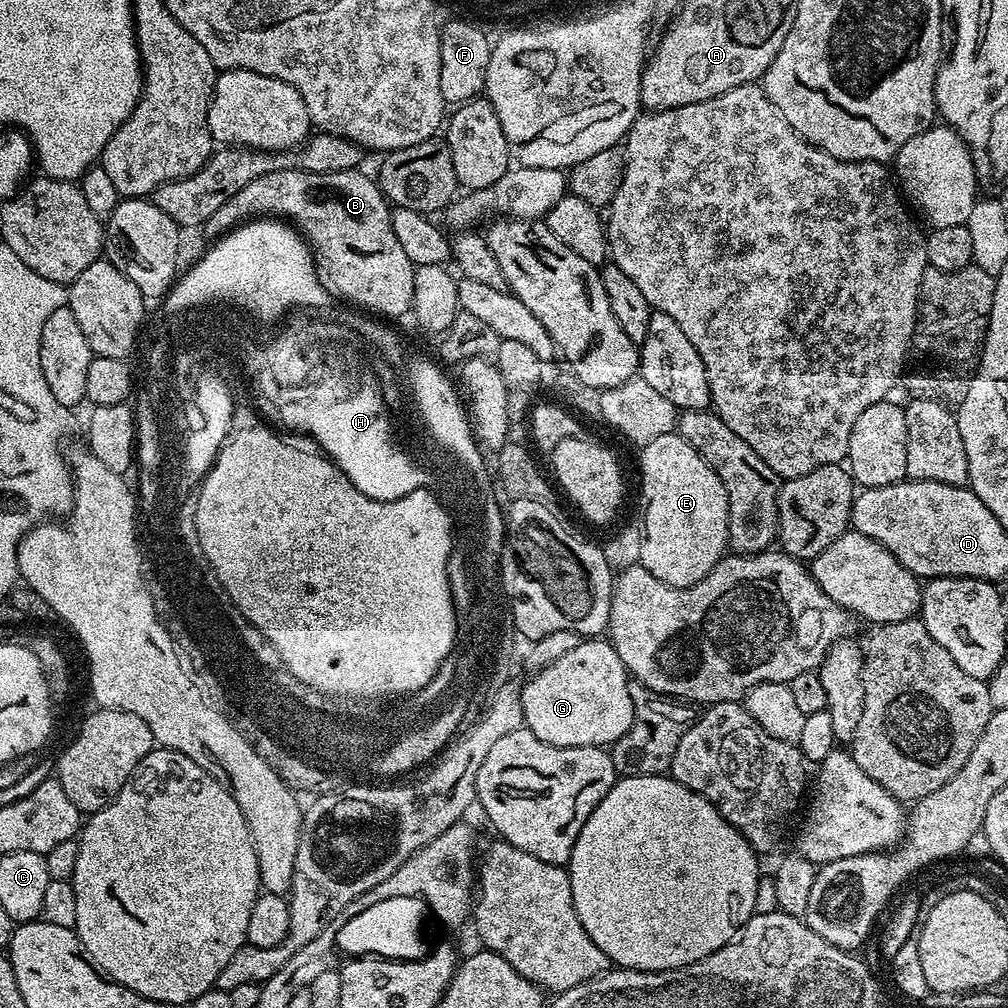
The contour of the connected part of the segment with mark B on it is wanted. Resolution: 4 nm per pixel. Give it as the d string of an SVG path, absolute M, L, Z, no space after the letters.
M294 167L267 172L262 174L262 178L254 178L254 182L242 186L238 194L232 195L224 205L218 206L218 210L214 210L214 214L210 214L208 221L202 225L202 232L209 238L219 238L249 218L287 218L291 221L311 248L321 284L341 301L359 306L372 314L381 312L380 316L384 318L409 315L414 298L416 268L410 258L406 258L394 235L392 208L384 199L379 183L373 177L371 180L364 170L351 168L337 172L305 172L303 168Z

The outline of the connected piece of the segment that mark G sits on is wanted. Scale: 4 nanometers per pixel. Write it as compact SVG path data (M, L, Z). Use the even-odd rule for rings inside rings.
M584 638L570 654L558 658L550 666L539 669L528 681L523 681L520 693L522 694L522 710L524 722L529 730L539 740L554 746L573 748L574 746L590 746L599 748L616 743L626 730L630 730L634 718L634 706L630 698L628 685L630 677L624 668L624 663L612 649L611 643L604 638Z

